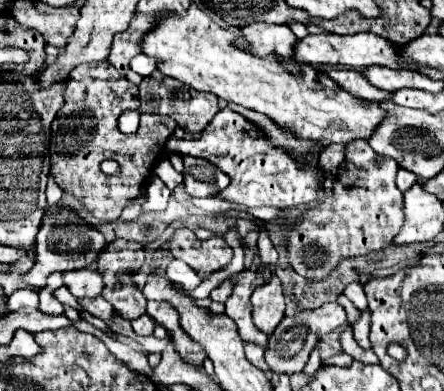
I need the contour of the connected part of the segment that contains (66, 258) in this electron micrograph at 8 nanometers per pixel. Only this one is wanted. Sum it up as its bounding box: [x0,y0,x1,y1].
[23,211,105,289]

